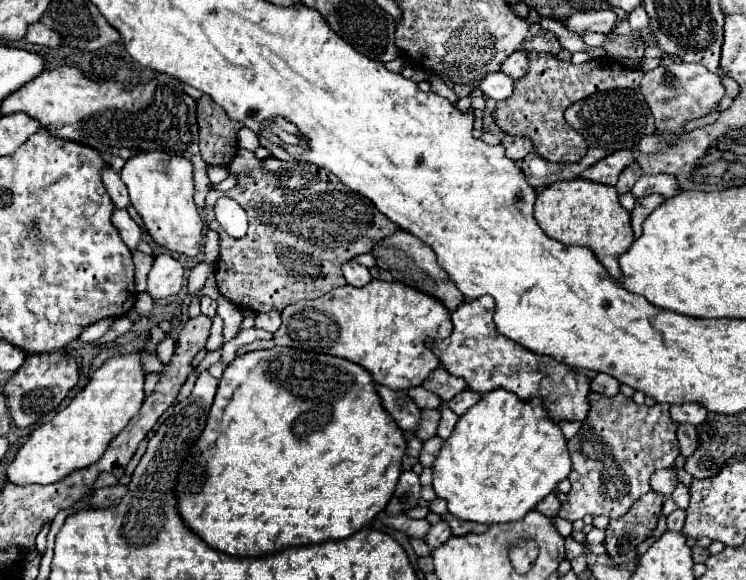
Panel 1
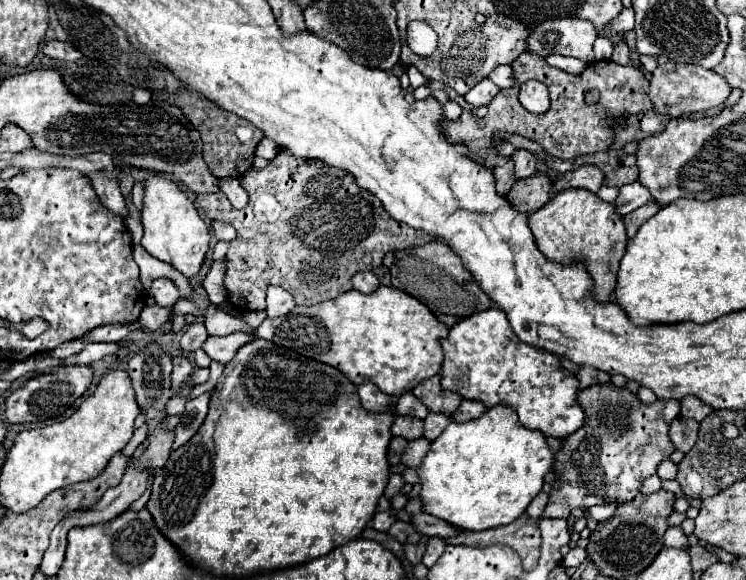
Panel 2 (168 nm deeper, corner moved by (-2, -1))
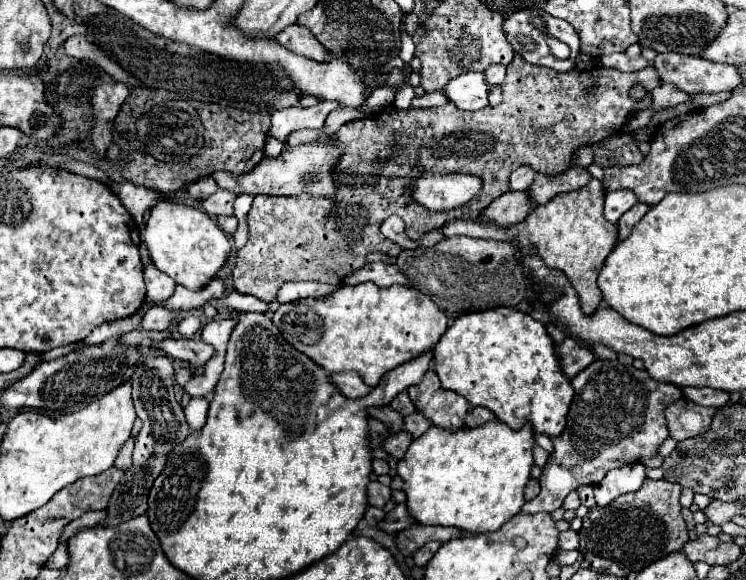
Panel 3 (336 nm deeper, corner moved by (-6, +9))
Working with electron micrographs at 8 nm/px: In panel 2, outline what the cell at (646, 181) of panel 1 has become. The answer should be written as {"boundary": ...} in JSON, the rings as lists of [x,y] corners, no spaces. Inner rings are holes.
{"boundary":[[[633,182],[633,184],[619,188],[619,198],[617,198],[615,206],[617,206],[617,212],[621,216],[625,216],[651,200],[653,200],[651,192],[645,186],[641,186],[641,182]]]}

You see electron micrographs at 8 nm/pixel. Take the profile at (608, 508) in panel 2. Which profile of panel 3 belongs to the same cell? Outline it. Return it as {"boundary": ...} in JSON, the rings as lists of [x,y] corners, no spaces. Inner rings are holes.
{"boundary":[[[629,464],[619,470],[611,470],[599,486],[595,486],[595,502],[599,506],[607,506],[617,496],[637,490],[637,486],[645,480],[645,466],[643,464]]]}

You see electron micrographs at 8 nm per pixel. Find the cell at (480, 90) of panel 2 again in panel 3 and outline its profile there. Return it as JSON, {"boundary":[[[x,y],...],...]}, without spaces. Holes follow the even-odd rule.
{"boundary":[[[467,72],[449,80],[441,92],[455,104],[459,110],[481,110],[487,102],[487,84],[479,72]]]}

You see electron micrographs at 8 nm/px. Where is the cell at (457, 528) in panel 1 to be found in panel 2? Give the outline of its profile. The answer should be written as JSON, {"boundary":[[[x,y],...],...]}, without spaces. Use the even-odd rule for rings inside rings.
{"boundary":[[[417,514],[413,516],[413,526],[423,536],[441,536],[441,538],[455,538],[455,534],[463,534],[465,530],[451,526],[449,522],[443,522],[441,518],[435,518],[431,514]]]}

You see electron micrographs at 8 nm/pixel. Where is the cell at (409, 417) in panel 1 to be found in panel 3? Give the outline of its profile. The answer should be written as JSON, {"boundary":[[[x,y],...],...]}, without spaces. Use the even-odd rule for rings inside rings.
{"boundary":[[[333,372],[329,376],[335,388],[339,388],[339,392],[343,392],[347,398],[363,398],[371,392],[371,388],[359,378],[357,372]]]}

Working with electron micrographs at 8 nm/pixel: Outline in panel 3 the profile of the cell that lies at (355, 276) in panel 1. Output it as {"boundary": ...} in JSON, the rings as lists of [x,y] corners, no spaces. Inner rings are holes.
{"boundary":[[[385,262],[365,264],[359,272],[353,272],[349,276],[349,282],[353,286],[359,282],[375,282],[377,286],[393,286],[393,284],[411,286],[409,280],[399,272],[399,268],[395,264],[385,264]]]}

